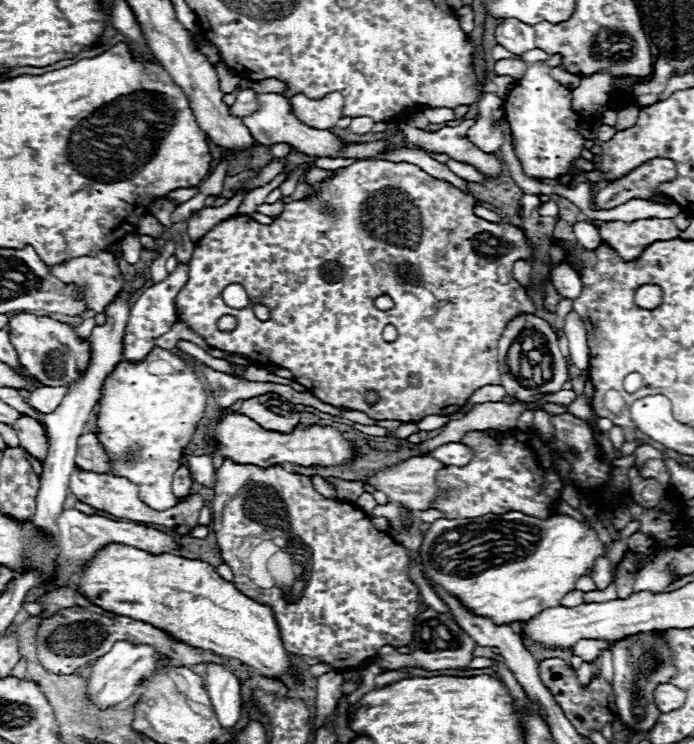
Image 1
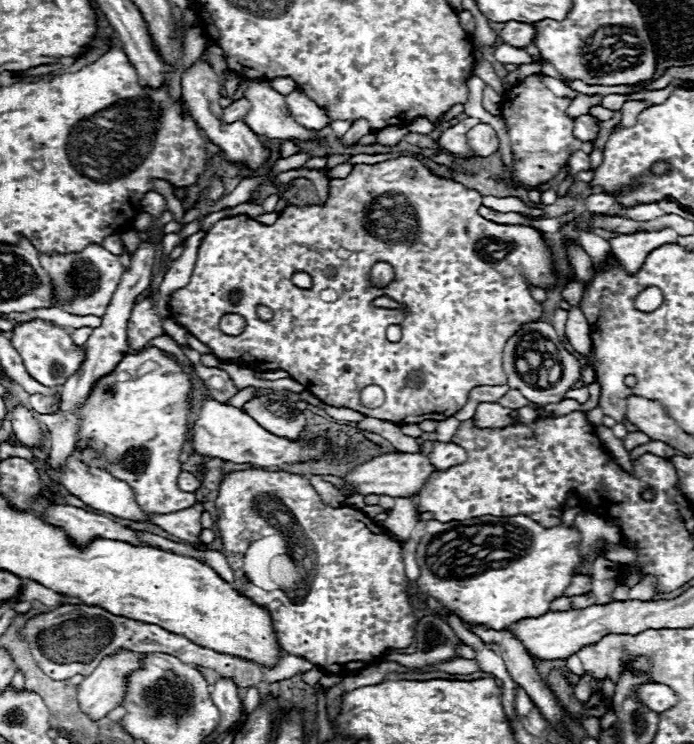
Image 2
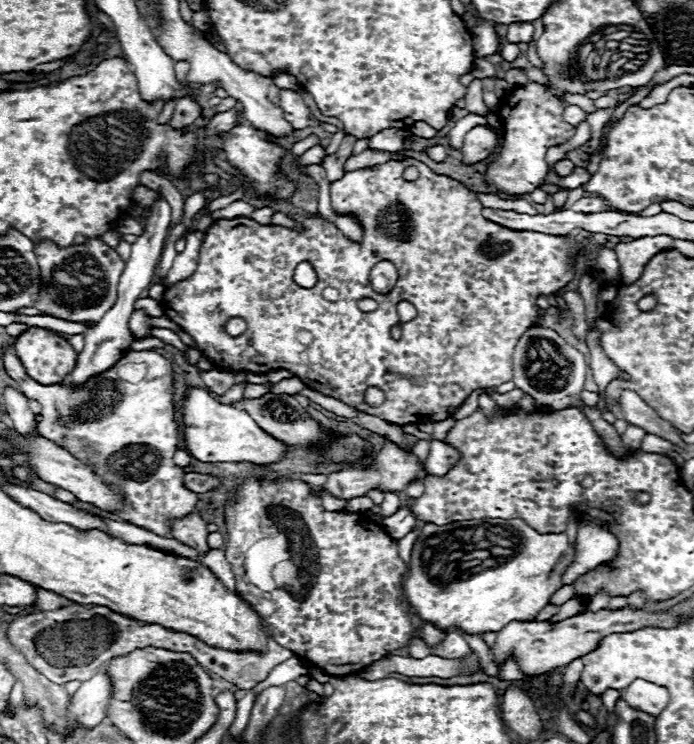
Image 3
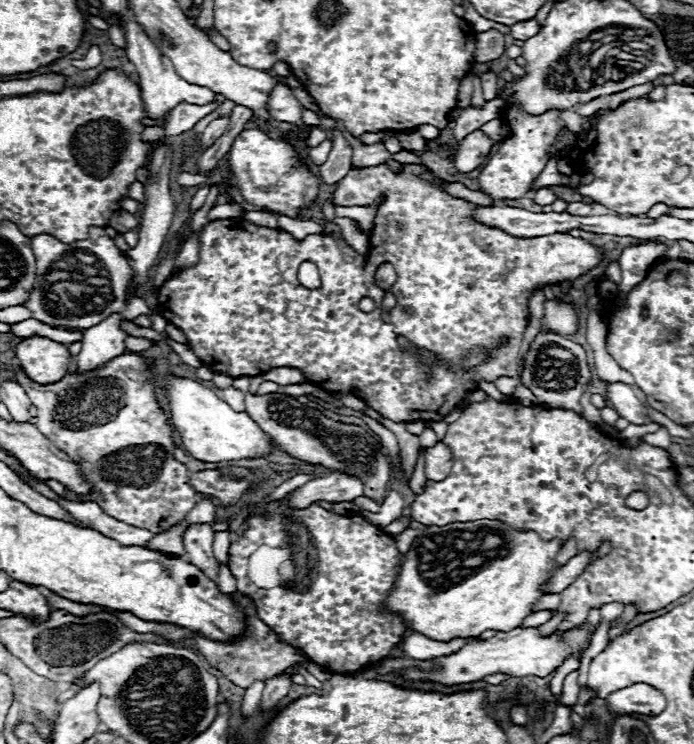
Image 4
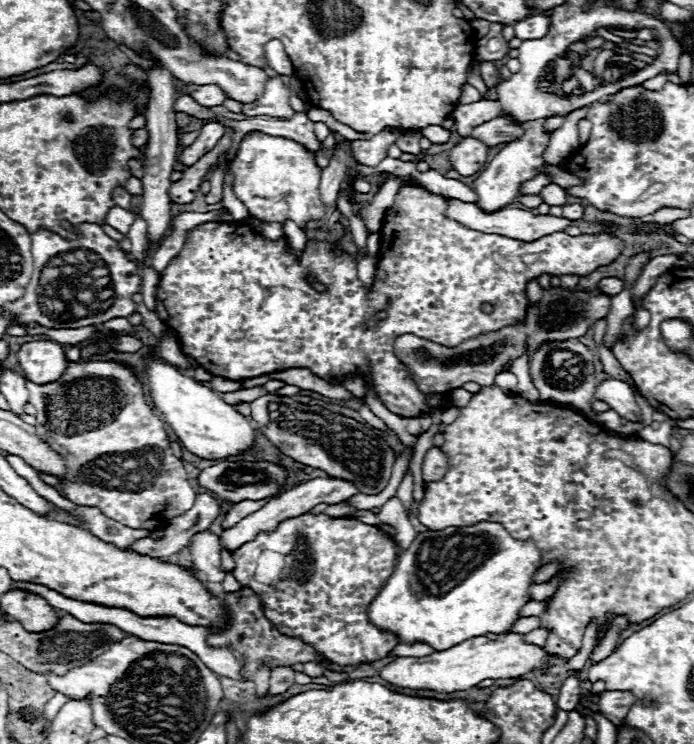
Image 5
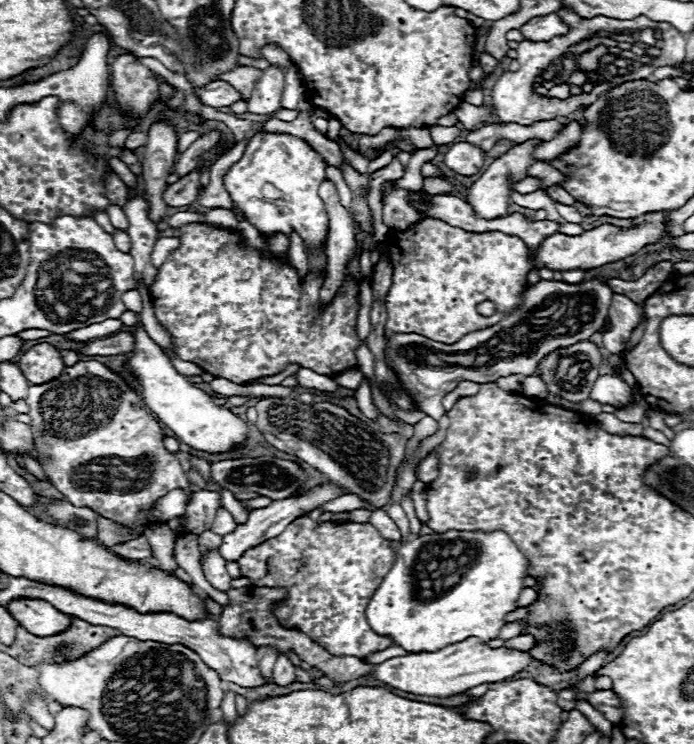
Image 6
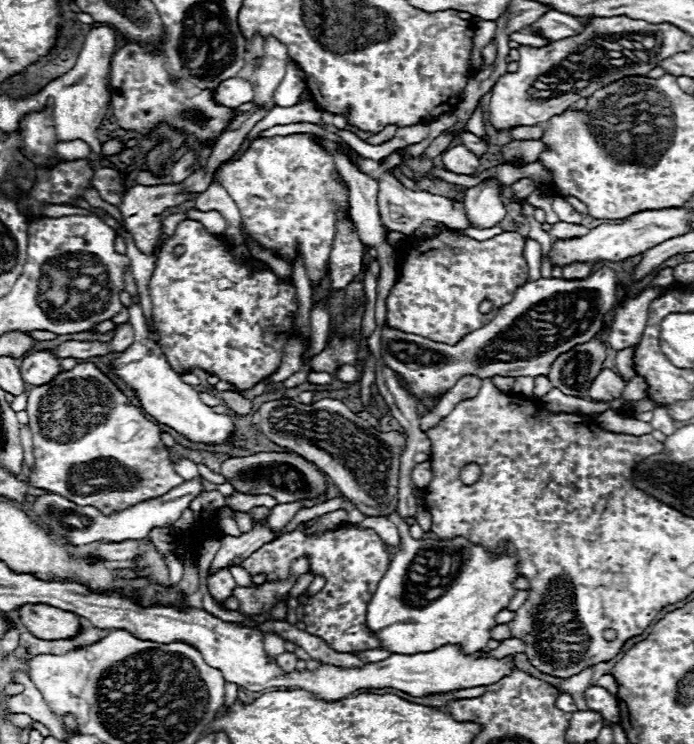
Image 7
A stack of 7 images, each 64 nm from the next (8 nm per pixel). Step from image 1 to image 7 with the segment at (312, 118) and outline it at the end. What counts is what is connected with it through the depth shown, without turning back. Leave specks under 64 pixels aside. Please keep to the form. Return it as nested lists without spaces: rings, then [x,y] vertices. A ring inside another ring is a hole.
[[[274,36],[264,38],[264,56],[260,56],[260,66],[254,66],[252,76],[248,80],[252,82],[256,94],[254,102],[256,106],[272,106],[274,104],[274,90],[282,82],[286,74],[286,66],[290,64],[288,48]]]

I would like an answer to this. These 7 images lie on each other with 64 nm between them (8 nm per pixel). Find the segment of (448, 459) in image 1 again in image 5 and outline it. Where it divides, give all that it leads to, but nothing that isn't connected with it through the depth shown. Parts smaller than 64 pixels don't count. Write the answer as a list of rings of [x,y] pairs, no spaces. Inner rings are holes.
[[[430,448],[426,452],[426,458],[424,458],[424,466],[422,466],[422,478],[424,482],[434,482],[434,480],[440,480],[444,476],[444,470],[446,470],[446,458],[444,458],[444,452],[440,448]]]

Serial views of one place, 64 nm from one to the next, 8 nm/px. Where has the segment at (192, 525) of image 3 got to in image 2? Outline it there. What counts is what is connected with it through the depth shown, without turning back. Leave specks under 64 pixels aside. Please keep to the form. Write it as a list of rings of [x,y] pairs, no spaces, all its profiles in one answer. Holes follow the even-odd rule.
[[[196,502],[196,506],[182,510],[180,514],[162,514],[162,516],[154,516],[154,524],[158,524],[162,530],[166,530],[168,534],[180,538],[180,540],[188,540],[190,544],[200,544],[200,532],[202,532],[202,504]]]

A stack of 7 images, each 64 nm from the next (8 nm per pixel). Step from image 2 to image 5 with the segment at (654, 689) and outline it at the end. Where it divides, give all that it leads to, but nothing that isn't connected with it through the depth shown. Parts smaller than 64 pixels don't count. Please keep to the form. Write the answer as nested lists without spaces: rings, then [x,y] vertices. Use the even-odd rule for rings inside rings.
[[[604,690],[598,694],[598,710],[616,726],[622,724],[622,720],[626,718],[630,706],[634,704],[632,694],[616,694],[614,690]]]

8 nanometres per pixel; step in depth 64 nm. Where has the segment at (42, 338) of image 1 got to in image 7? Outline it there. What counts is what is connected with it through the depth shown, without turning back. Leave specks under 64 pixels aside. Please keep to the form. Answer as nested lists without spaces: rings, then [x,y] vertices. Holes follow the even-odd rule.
[[[50,350],[32,352],[22,358],[20,374],[22,380],[30,386],[48,384],[56,374],[60,374],[60,360]]]

